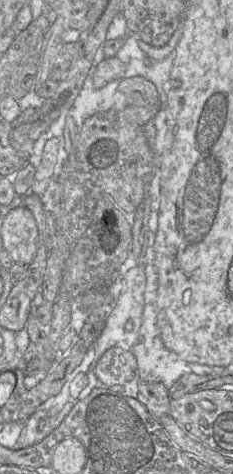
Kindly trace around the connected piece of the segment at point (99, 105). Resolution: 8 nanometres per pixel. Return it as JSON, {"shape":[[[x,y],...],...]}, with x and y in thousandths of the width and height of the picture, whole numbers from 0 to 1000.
{"shape":[[[382,156],[309,226],[292,232],[292,243],[318,251],[339,270],[373,249],[485,226],[519,169],[498,167],[438,186],[412,188],[395,160]]]}

